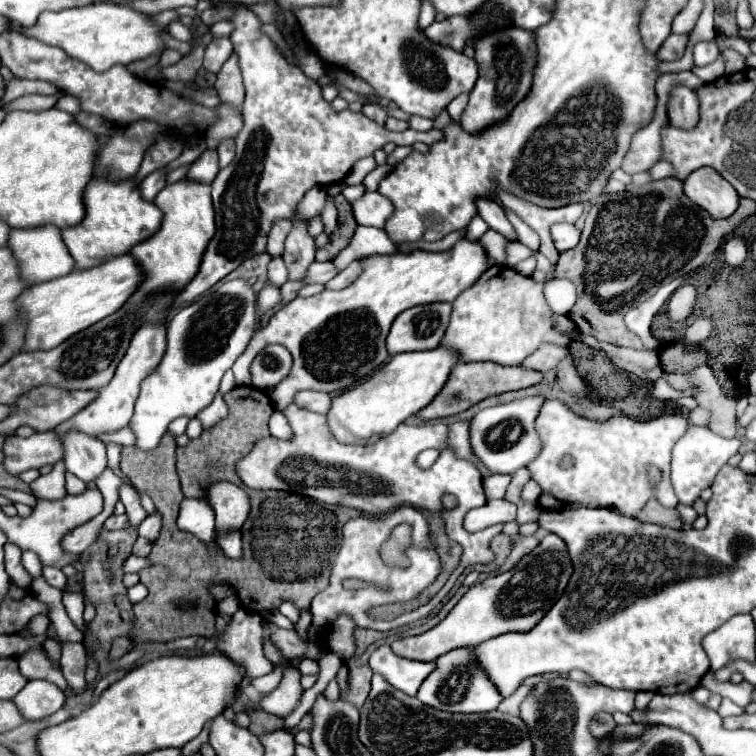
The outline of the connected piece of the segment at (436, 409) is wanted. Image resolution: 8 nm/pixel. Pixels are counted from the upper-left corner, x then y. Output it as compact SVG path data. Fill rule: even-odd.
M459 362L453 368L449 382L439 392L439 396L427 408L423 408L417 416L425 418L425 420L455 416L455 414L471 408L473 404L489 398L489 396L497 396L497 394L503 394L503 392L509 392L509 390L529 388L533 384L539 384L541 380L543 380L541 372L529 370L529 368L523 368L523 366L501 366L501 364L493 364L493 362Z

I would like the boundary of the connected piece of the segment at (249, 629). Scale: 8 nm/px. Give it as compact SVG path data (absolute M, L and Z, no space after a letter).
M239 608L233 614L233 620L227 626L225 634L219 638L217 650L233 658L237 664L243 664L247 676L251 678L265 676L273 670L273 666L263 658L265 654L261 652L261 638L263 638L261 616Z

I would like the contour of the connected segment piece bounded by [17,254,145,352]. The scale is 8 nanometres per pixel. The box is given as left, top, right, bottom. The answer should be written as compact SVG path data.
M123 254L87 270L73 270L55 280L33 284L17 300L29 322L23 350L51 350L73 334L115 314L137 292L143 276L145 274L135 258L131 254Z

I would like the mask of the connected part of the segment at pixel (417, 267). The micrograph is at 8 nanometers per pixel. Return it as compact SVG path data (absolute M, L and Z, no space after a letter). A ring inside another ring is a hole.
M461 238L445 252L415 250L409 254L377 254L365 258L363 266L361 276L349 288L323 290L309 298L297 296L291 304L281 308L265 328L255 330L245 352L233 364L237 384L249 384L249 364L261 348L267 344L283 344L295 360L295 375L290 373L270 395L277 410L289 406L301 390L343 392L389 362L391 356L385 338L397 314L417 304L453 302L489 268L489 262L479 242ZM307 372L313 376L307 376Z

